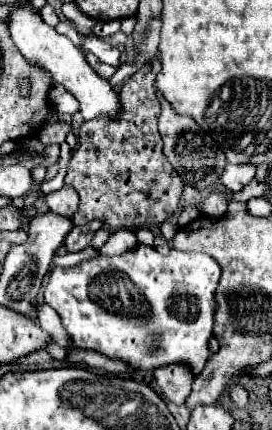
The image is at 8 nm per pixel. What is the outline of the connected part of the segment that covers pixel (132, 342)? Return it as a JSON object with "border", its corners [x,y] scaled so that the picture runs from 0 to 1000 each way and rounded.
{"border":[[[507,570],[507,579],[463,584],[434,598],[368,593],[346,607],[301,607],[272,621],[199,621],[162,672],[162,700],[206,719],[272,802],[368,816],[397,835],[471,844],[485,863],[684,849],[721,877],[743,867],[772,826],[765,793],[787,760],[787,686],[801,653],[809,621],[757,588],[669,588],[632,579],[618,593],[588,593],[566,574]]]}

